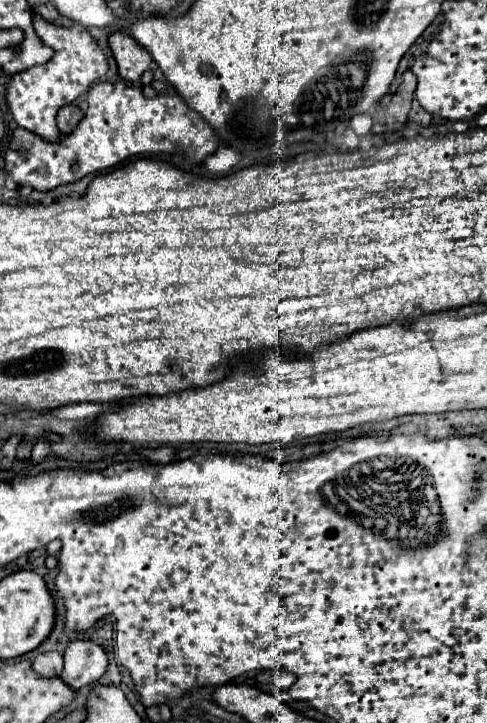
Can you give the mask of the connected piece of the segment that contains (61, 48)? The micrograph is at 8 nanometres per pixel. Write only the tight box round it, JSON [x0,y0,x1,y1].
[5,15,109,143]

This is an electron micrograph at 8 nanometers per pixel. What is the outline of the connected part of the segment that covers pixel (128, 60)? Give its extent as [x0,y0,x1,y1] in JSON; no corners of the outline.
[109,33,151,81]

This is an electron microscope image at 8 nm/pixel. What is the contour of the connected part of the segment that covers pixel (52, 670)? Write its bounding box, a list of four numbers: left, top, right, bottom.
[33,651,63,677]

